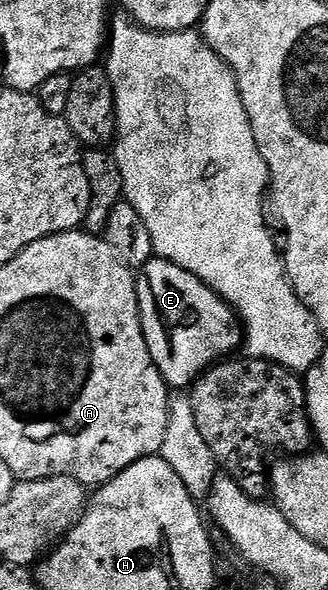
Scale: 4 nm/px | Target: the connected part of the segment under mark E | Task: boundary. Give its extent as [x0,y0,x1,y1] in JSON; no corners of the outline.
[137,256,243,388]

